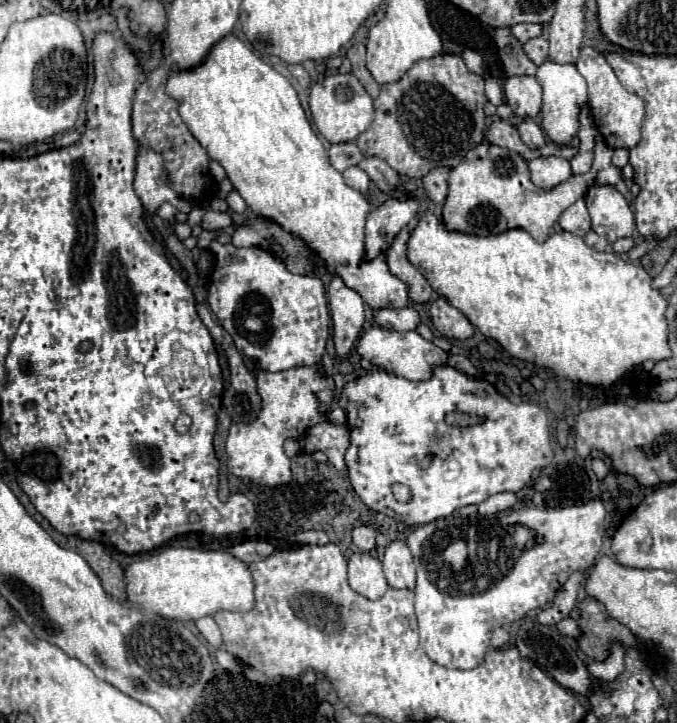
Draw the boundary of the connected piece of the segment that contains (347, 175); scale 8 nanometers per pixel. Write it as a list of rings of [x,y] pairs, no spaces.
[[[357,166],[347,168],[347,170],[343,172],[343,178],[345,178],[345,182],[347,182],[351,188],[359,190],[361,194],[367,194],[371,180],[369,180],[369,176],[367,176],[361,168],[357,168]]]

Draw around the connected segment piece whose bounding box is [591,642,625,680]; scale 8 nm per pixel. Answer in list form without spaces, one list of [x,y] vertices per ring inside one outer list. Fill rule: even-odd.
[[[613,642],[611,646],[609,646],[609,656],[607,656],[607,660],[605,660],[605,666],[601,664],[601,662],[593,662],[591,664],[591,672],[595,674],[595,676],[599,676],[599,678],[603,678],[605,676],[605,680],[611,680],[611,678],[615,678],[619,672],[621,672],[621,664],[623,664],[623,654],[625,654],[625,648],[623,648],[623,644],[619,644],[619,642]]]

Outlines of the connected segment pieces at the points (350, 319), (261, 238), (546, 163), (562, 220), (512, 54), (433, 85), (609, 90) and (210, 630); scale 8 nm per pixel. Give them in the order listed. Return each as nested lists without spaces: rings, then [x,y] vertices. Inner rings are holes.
[[[333,276],[329,284],[329,310],[333,318],[333,342],[337,356],[347,356],[355,346],[359,332],[365,322],[365,302],[363,298],[345,286],[339,276]]]
[[[249,214],[245,218],[245,222],[241,226],[235,228],[233,232],[233,246],[237,248],[261,248],[265,252],[271,252],[279,262],[285,264],[285,268],[293,274],[303,274],[303,276],[315,276],[317,274],[317,268],[323,268],[325,262],[305,244],[305,240],[301,240],[299,236],[287,232],[283,226],[279,226],[277,222],[269,220],[269,218],[263,218],[263,216],[253,216]]]
[[[539,156],[529,162],[531,182],[539,188],[555,188],[571,176],[571,166],[567,160],[557,156]]]
[[[577,200],[559,216],[559,226],[575,236],[585,236],[591,230],[589,214],[585,208],[585,200]]]
[[[507,28],[497,30],[494,41],[496,47],[499,48],[499,58],[503,62],[507,76],[523,76],[523,74],[535,76],[537,66],[525,56],[521,42],[517,38],[509,36]]]
[[[459,54],[419,60],[401,80],[381,86],[381,94],[375,100],[375,120],[357,138],[363,158],[383,158],[407,178],[423,178],[437,166],[455,168],[465,152],[483,140],[483,106],[487,102],[483,86],[483,78],[469,72]]]
[[[581,48],[579,58],[577,58],[577,70],[587,80],[589,110],[591,110],[593,122],[597,124],[597,130],[603,134],[605,142],[611,148],[631,150],[639,142],[639,134],[641,134],[641,126],[643,126],[643,118],[645,118],[645,100],[641,100],[637,94],[627,92],[621,86],[621,82],[617,80],[609,62],[593,48]]]
[[[205,616],[205,618],[197,620],[195,624],[197,624],[199,632],[205,636],[205,640],[209,644],[213,644],[215,648],[219,648],[219,644],[221,644],[221,632],[219,632],[219,626],[215,624],[215,620],[211,616]]]

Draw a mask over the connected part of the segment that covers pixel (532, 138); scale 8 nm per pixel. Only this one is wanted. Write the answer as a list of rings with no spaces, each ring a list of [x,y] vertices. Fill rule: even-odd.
[[[523,120],[519,126],[519,136],[521,140],[531,148],[531,150],[539,150],[545,144],[545,132],[541,130],[541,126],[533,120]]]

